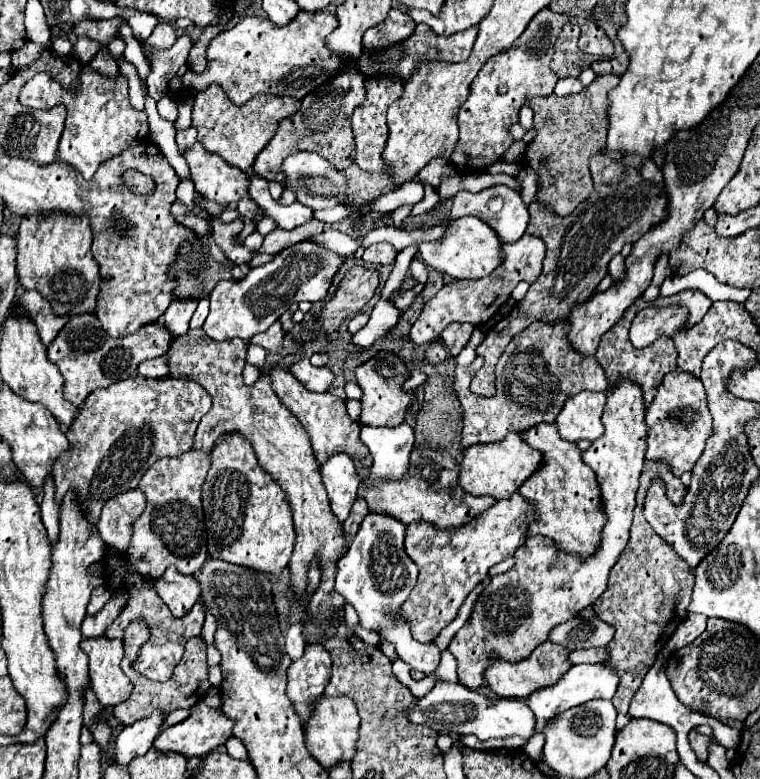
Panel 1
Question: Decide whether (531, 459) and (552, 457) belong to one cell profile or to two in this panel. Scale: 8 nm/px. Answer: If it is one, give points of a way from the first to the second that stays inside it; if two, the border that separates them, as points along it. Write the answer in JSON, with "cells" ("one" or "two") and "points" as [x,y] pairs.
{"cells":"two","points":[[518,493],[519,488],[543,465],[542,452],[536,448],[531,448],[521,438],[520,434]]}

